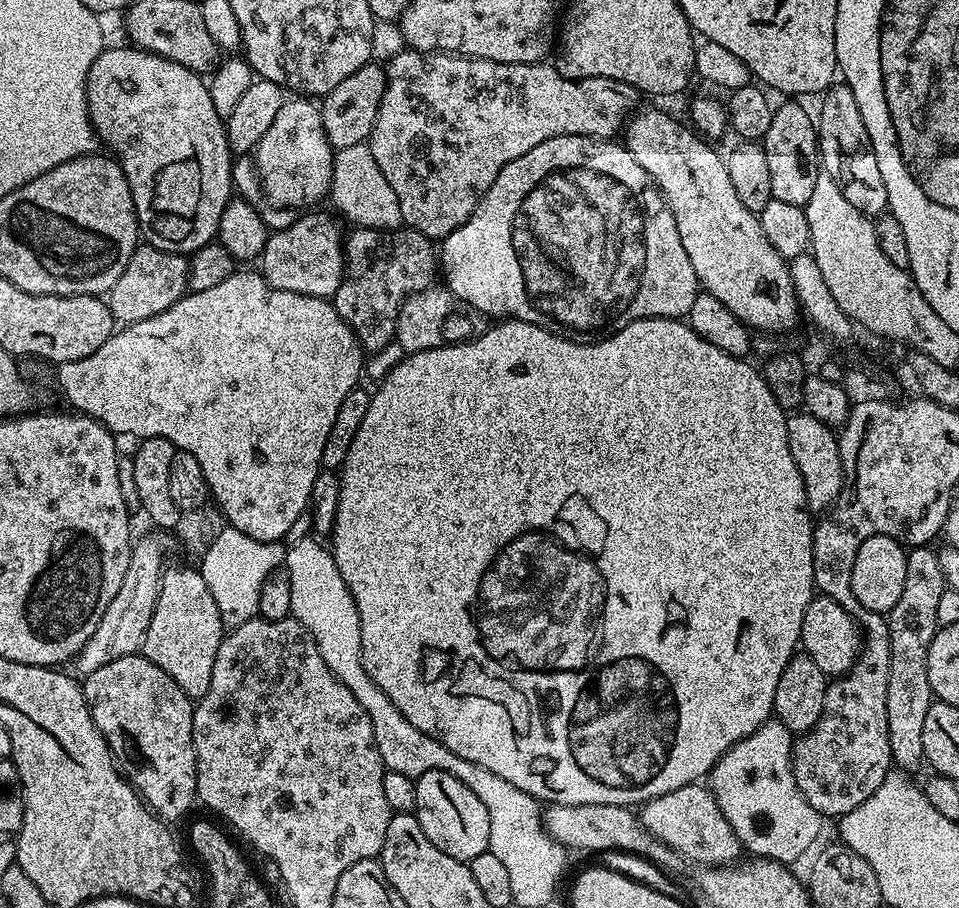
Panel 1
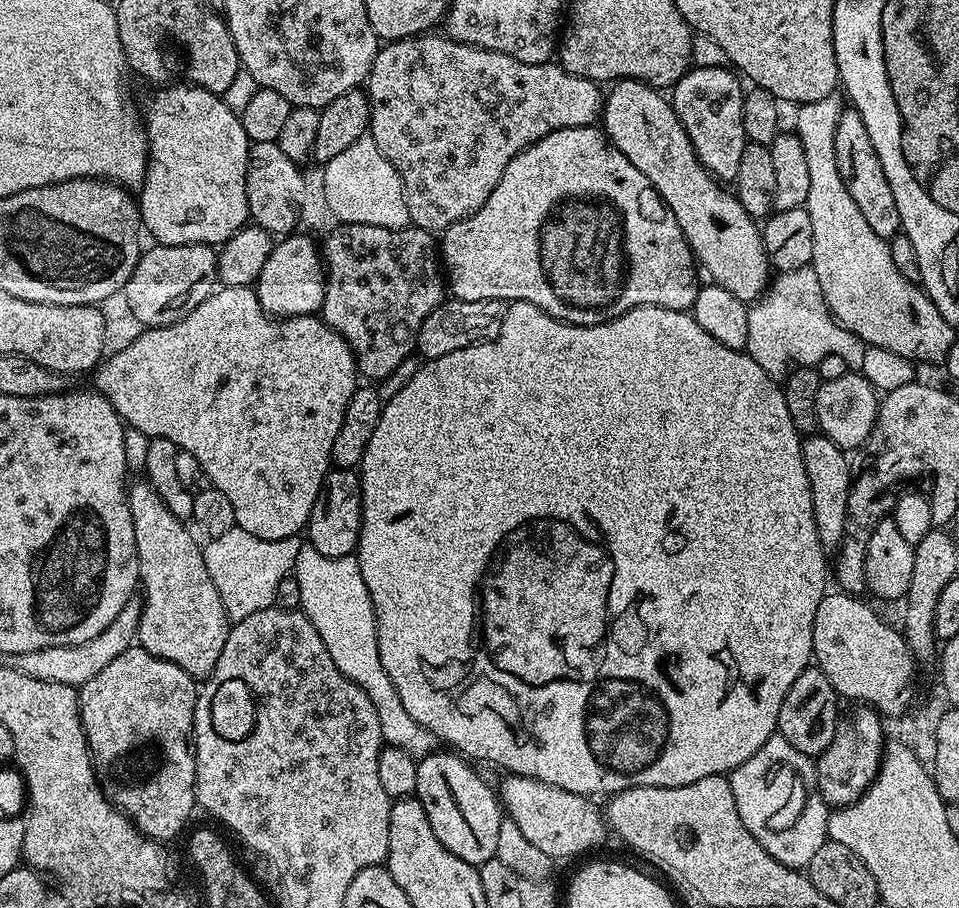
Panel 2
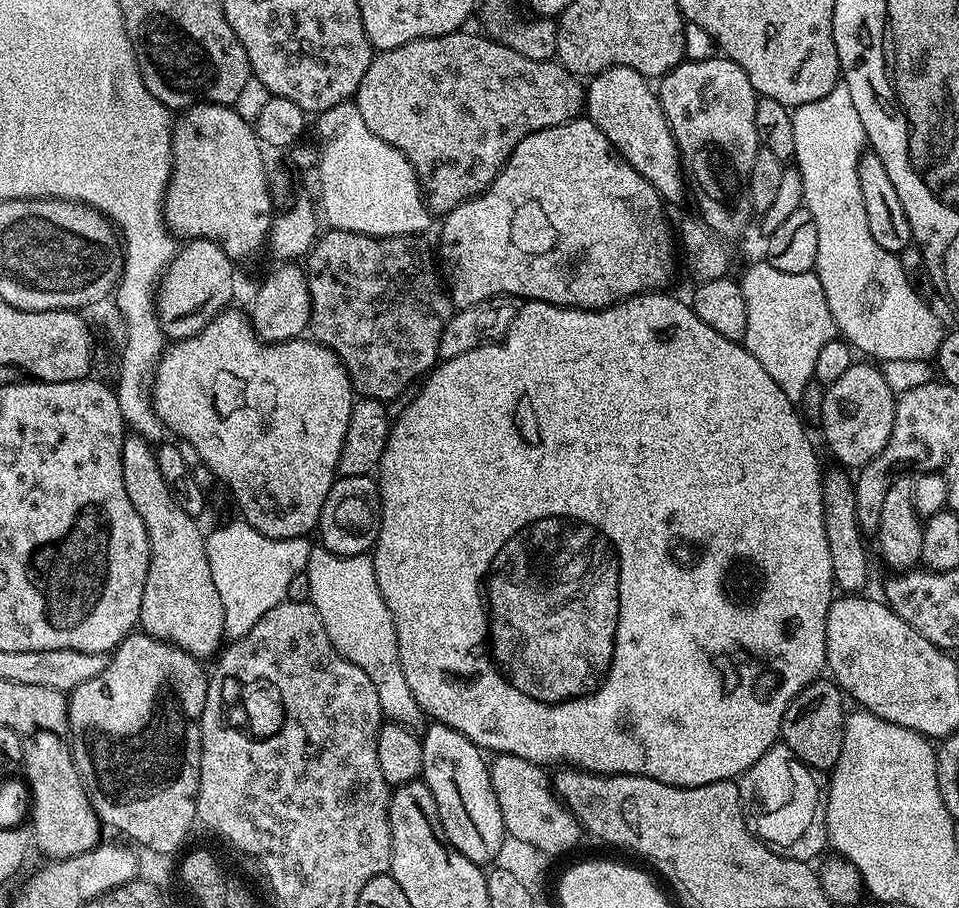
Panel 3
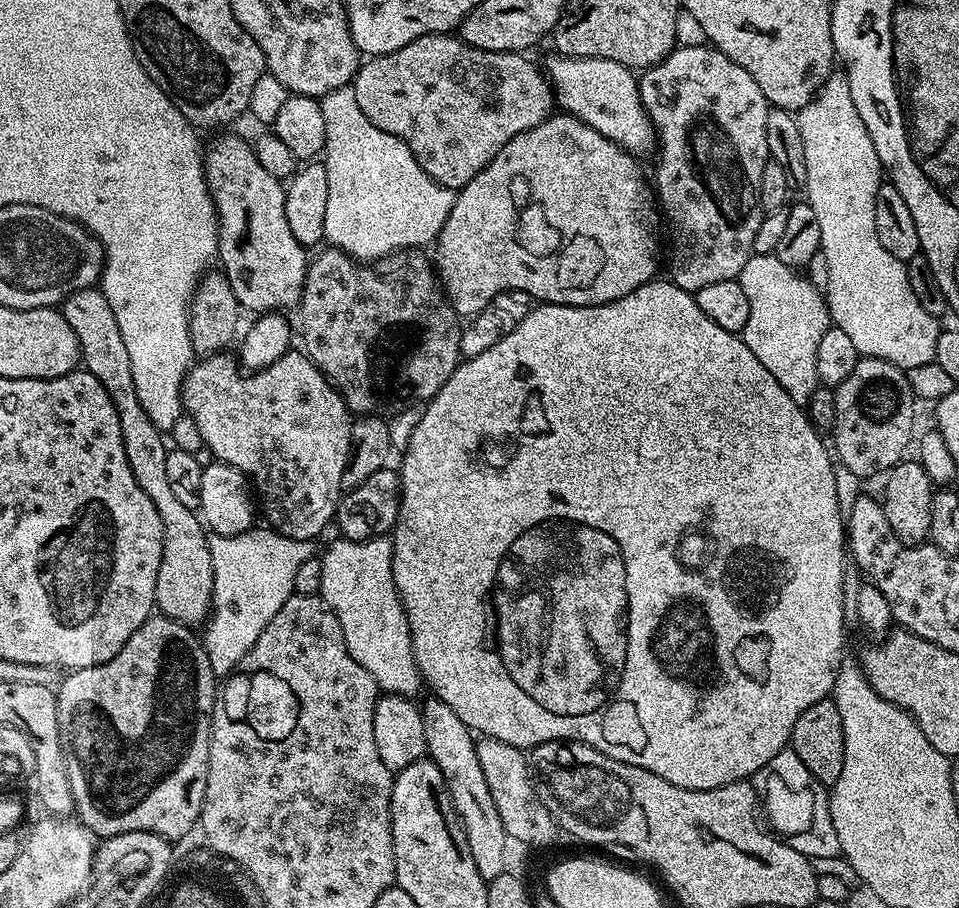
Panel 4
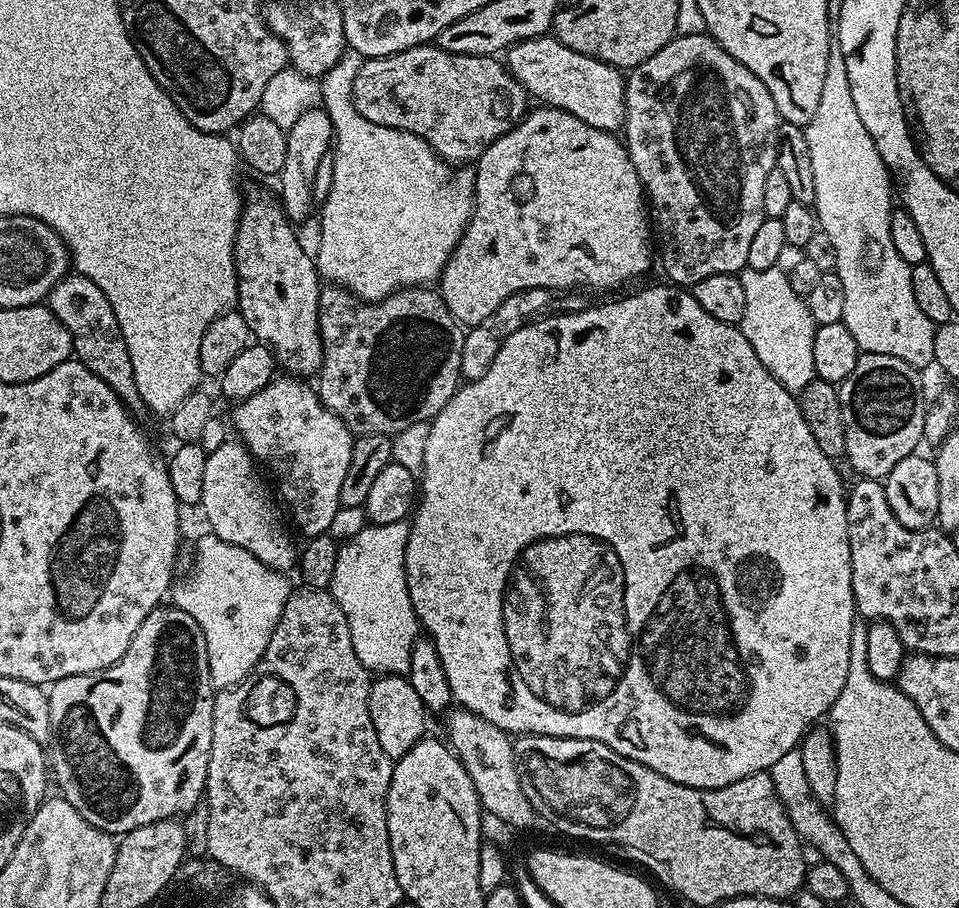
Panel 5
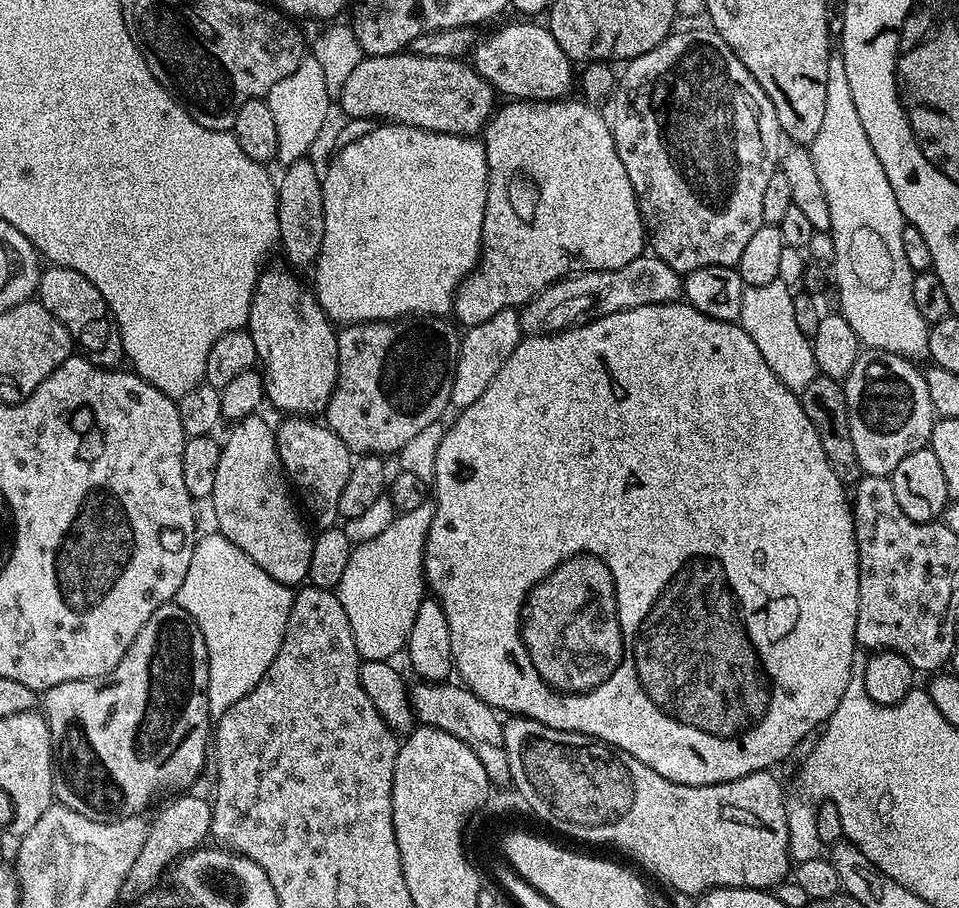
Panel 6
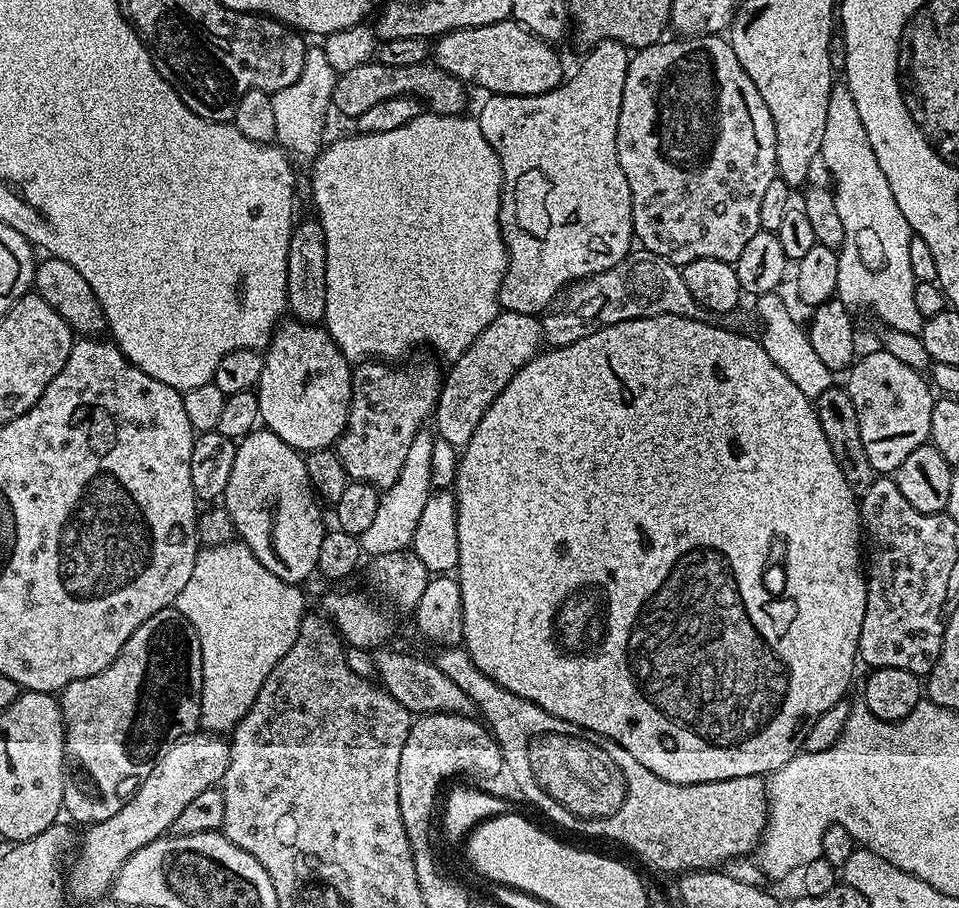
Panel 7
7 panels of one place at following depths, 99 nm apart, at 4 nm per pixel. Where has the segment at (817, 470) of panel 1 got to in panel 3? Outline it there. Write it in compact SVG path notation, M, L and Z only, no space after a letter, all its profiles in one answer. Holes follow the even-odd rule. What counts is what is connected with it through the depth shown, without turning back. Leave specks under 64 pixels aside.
M832 466L824 472L822 502L828 541L832 551L832 579L835 587L844 594L860 594L868 580L868 552L864 549L864 536L860 526L858 497L853 477L843 467Z

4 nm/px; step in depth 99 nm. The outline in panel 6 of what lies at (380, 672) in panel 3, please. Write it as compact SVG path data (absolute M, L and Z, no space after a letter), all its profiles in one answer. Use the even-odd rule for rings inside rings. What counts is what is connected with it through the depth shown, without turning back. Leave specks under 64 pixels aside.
M424 499L418 510L393 515L390 526L374 538L355 545L342 582L334 589L350 618L356 652L364 660L391 661L405 651L419 604L426 598L424 539L434 518L435 503Z

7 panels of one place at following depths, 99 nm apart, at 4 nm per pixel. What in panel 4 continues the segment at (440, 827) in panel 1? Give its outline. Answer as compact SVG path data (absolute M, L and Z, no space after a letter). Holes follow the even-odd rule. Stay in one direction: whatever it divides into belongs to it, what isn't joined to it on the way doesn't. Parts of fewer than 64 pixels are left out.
M433 696L421 701L422 726L425 727L427 755L442 770L448 782L449 796L461 818L464 833L470 846L471 857L478 866L484 880L490 881L504 872L503 845L506 838L505 827L498 817L498 810L490 795L490 788L483 777L481 760L477 756L475 737L465 726L458 714L446 702Z

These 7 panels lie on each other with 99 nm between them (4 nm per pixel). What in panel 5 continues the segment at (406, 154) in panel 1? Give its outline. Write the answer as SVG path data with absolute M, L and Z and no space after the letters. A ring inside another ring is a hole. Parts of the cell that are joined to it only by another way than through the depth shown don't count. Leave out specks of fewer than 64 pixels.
M432 42L398 54L373 56L361 63L364 65L357 70L356 77L351 77L354 106L362 118L378 126L401 128L420 136L449 164L468 166L479 160L497 138L510 131L514 124L519 124L530 108L528 92L498 61L496 56L450 54Z

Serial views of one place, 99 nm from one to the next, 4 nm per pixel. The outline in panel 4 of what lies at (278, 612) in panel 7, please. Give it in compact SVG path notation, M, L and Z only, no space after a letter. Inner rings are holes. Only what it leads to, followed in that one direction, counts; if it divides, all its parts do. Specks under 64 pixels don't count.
M253 527L237 536L209 535L210 558L214 562L214 590L212 591L212 611L202 632L202 643L210 658L210 670L217 678L227 677L239 664L245 654L258 642L258 634L270 626L270 618L282 610L282 606L294 594L295 575L303 562L315 555L315 543L310 540L286 538L271 528Z

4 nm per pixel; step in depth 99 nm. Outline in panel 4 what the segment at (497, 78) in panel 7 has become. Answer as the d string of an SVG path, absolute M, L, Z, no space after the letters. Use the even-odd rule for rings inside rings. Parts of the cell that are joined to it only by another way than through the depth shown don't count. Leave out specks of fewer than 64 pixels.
M552 54L546 64L546 75L551 83L554 100L569 116L577 116L586 126L598 130L615 144L637 158L653 151L655 129L642 106L640 81L637 73L618 62L606 58L582 58Z

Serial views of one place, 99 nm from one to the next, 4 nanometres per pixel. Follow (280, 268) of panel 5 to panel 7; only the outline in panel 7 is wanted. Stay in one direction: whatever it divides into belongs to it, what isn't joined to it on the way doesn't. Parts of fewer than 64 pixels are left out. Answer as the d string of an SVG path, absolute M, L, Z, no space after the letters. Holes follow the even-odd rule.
M295 318L281 323L273 331L272 340L263 353L262 378L258 385L260 419L263 427L273 432L297 452L311 454L331 449L344 432L350 414L353 365L342 354L327 328L320 324L305 324Z

